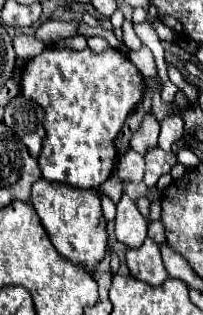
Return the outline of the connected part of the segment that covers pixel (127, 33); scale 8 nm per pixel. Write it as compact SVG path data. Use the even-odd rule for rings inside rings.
M124 20L124 24L122 24L122 40L124 40L124 44L126 44L130 50L138 50L138 48L142 46L140 38L136 36L136 32L134 32L134 28L132 28L132 20Z

